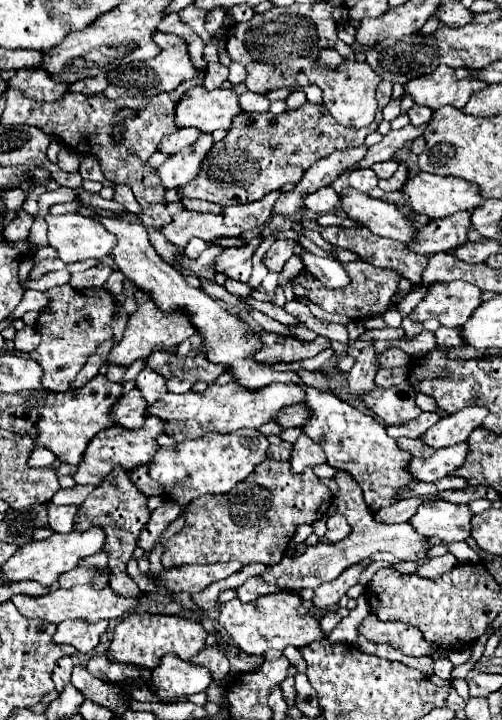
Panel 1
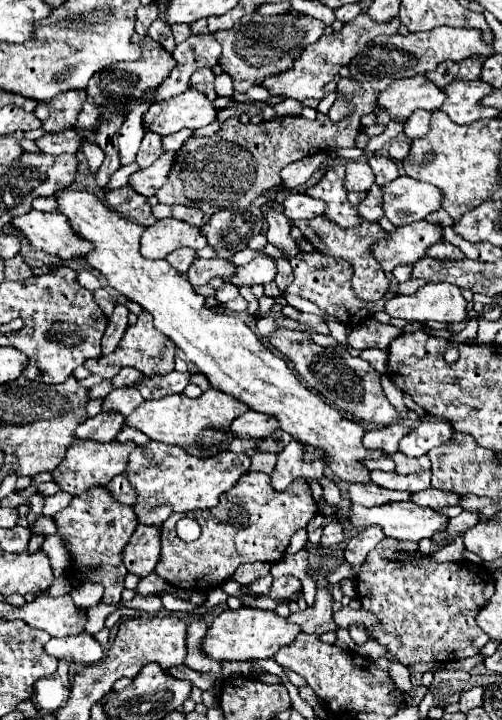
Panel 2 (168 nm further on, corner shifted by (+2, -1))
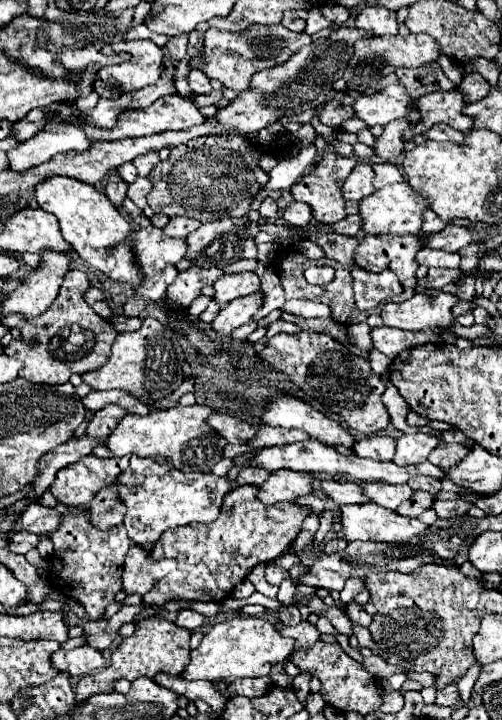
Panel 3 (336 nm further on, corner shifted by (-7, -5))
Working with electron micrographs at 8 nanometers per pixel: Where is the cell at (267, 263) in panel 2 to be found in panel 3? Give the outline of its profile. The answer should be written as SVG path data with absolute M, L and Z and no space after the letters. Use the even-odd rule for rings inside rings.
M253 271L223 275L223 277L219 277L219 281L213 283L213 289L215 289L213 299L223 309L233 299L245 297L245 295L251 295L251 293L259 291L259 277Z

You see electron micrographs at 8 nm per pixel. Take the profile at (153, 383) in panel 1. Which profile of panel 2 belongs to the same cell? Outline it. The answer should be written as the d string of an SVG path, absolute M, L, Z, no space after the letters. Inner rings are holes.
M120 387L120 389L114 389L112 393L106 395L102 411L118 409L118 413L130 415L140 403L144 403L144 399L136 387Z

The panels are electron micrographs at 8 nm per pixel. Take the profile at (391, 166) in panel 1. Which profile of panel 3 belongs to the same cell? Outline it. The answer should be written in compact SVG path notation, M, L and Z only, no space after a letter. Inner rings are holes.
M377 163L373 165L373 171L375 171L375 181L373 181L373 187L375 189L381 189L389 183L399 183L403 181L403 175L401 171L397 169L397 165L391 165L391 163Z

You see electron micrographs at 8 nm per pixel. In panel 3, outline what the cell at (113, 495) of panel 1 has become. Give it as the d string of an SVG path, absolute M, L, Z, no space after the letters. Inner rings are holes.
M89 511L83 515L63 515L63 525L51 533L55 551L49 559L49 583L55 591L77 601L85 609L87 617L95 621L121 591L121 567L123 557L131 547L131 539L127 537L127 529L123 529L123 525L109 531L91 527L87 513Z

